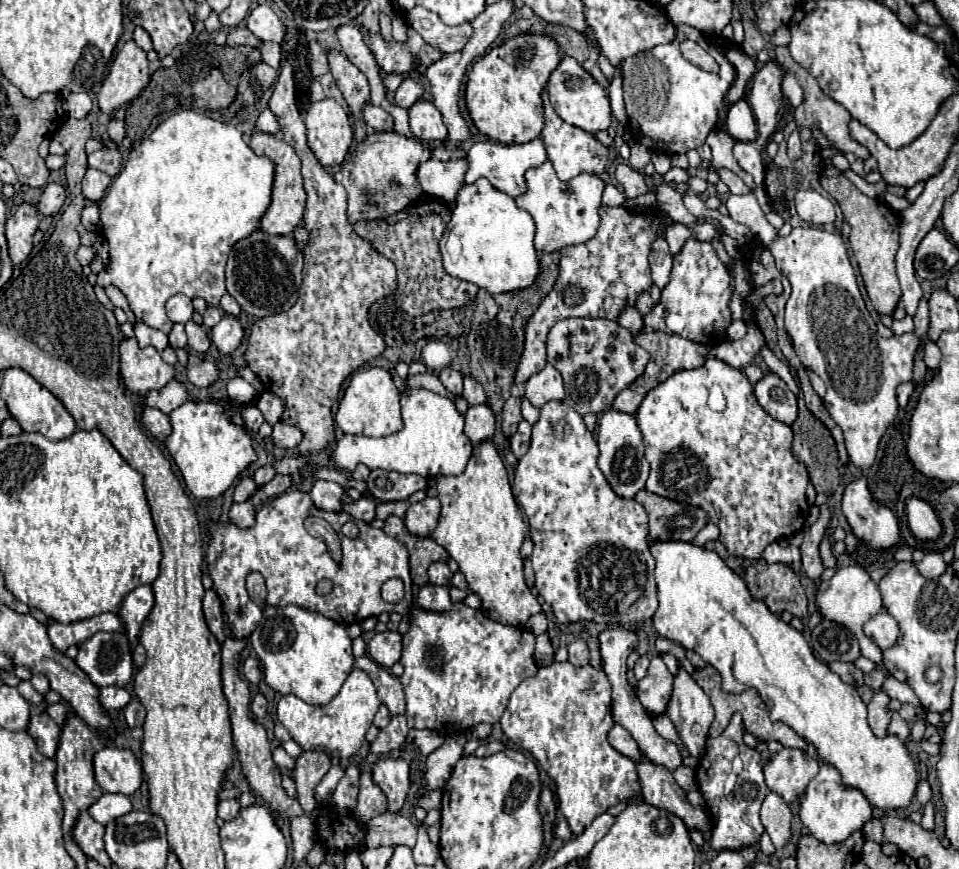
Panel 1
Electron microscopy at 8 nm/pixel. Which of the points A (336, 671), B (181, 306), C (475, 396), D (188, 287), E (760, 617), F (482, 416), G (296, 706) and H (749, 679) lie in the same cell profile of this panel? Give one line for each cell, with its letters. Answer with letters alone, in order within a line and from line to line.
A
B
C
D
E H
F
G

